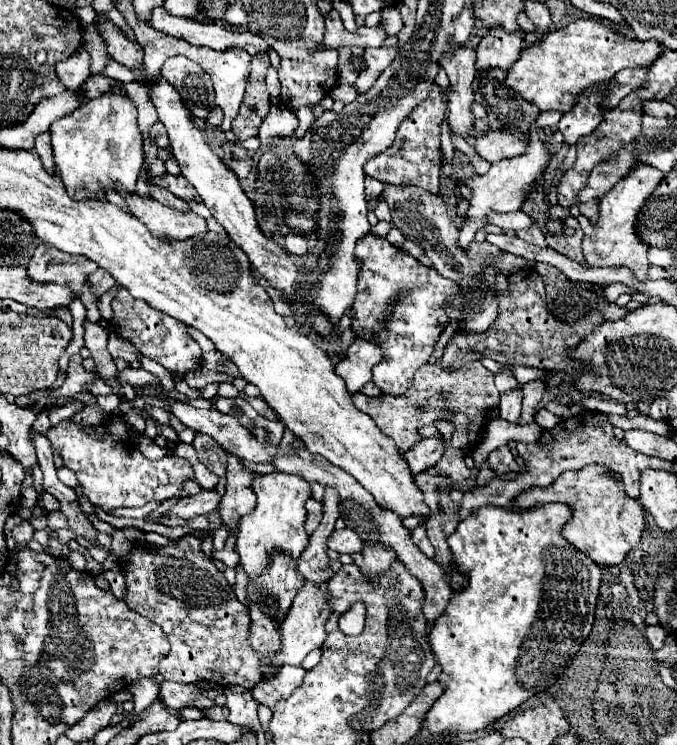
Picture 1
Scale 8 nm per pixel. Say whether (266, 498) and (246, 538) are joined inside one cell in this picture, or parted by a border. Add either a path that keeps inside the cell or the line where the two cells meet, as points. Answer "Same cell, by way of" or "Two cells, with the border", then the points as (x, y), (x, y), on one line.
Same cell, by way of (267, 520)

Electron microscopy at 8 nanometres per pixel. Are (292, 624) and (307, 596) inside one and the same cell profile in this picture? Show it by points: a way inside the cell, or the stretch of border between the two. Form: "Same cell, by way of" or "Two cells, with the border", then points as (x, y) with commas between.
Same cell, by way of (303, 610)

